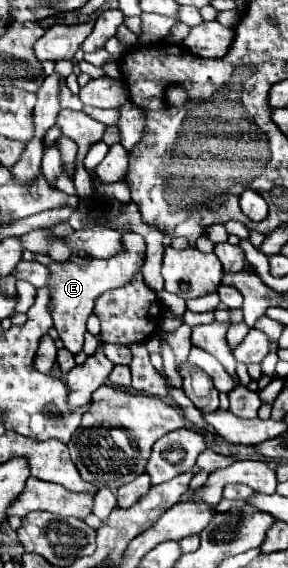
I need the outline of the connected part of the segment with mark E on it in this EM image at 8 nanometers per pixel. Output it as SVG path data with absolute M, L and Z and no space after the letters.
M125 231L123 239L121 239L121 251L109 259L91 259L89 265L85 265L85 267L79 267L75 263L47 265L51 271L51 281L49 281L49 287L53 289L51 299L55 303L53 321L55 321L55 329L61 337L65 349L69 349L73 355L83 349L85 323L95 307L95 299L99 295L103 295L105 291L129 285L133 281L135 273L141 271L143 257L145 257L145 239L139 237L139 233Z

